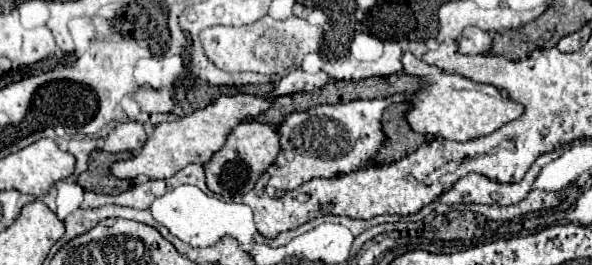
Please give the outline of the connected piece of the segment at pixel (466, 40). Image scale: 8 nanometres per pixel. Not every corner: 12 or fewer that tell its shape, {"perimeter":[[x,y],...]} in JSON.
{"perimeter":[[475,26],[457,40],[461,54],[483,54],[491,34]]}

